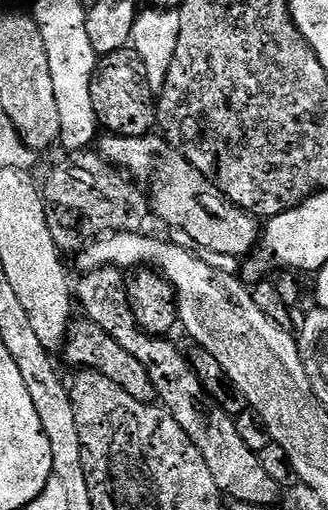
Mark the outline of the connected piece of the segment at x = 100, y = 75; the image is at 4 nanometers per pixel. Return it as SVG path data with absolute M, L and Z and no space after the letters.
M131 47L99 57L90 86L90 102L99 127L114 136L146 136L156 124L154 89L146 78L146 66Z

